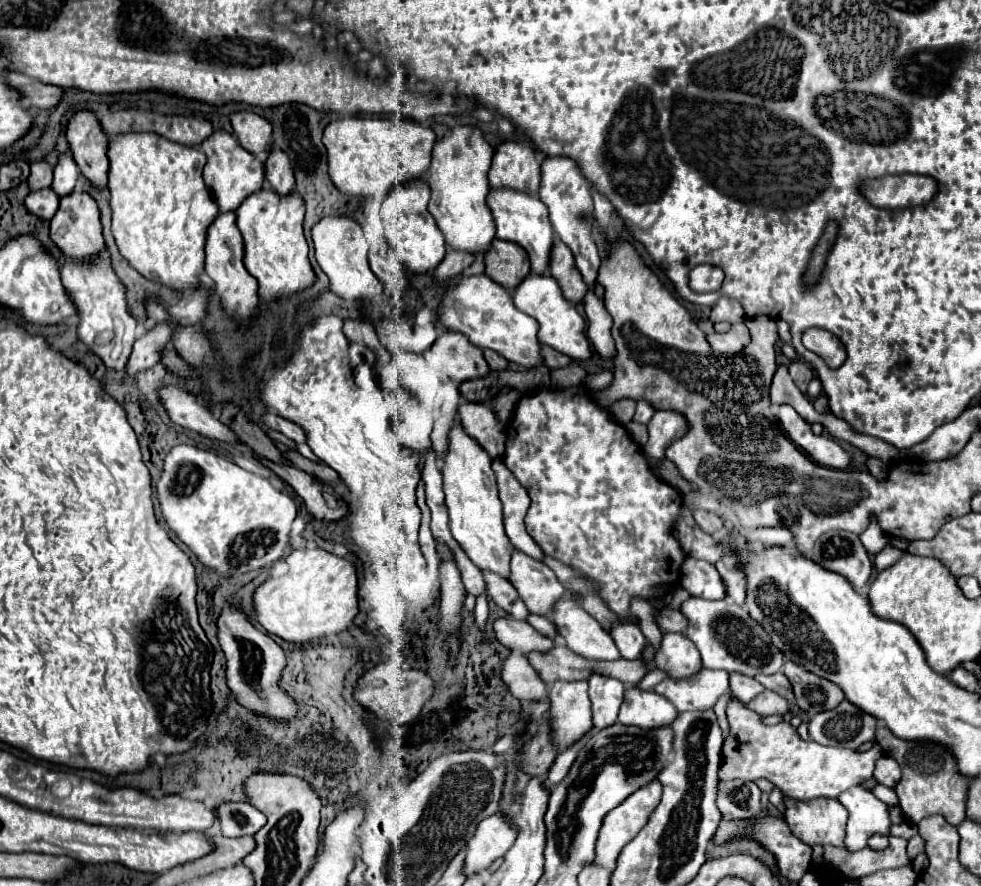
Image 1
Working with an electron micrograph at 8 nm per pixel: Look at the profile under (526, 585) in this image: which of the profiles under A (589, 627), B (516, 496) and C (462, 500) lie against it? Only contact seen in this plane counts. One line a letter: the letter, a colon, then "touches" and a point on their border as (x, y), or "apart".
A: touches (556, 603)
B: touches (528, 555)
C: touches (509, 564)

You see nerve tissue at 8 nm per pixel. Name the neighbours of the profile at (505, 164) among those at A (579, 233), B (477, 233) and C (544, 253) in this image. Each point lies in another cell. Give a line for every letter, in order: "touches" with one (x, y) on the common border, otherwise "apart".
A: touches (540, 177)
B: touches (489, 170)
C: touches (516, 191)

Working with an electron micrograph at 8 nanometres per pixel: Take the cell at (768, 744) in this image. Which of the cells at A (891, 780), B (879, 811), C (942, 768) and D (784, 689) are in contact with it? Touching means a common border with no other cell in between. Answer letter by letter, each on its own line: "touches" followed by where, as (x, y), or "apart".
A: touches (874, 764)
B: touches (847, 788)
C: touches (880, 746)
D: apart

